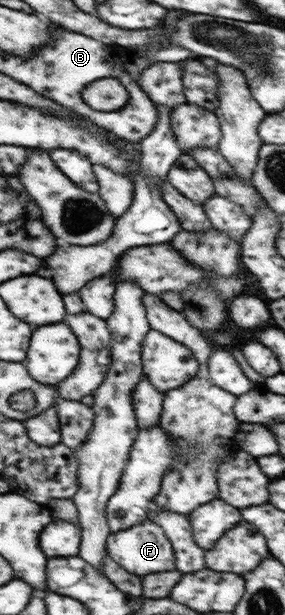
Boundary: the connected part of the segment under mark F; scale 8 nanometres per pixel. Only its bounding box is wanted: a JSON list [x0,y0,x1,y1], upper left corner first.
[107,519,175,576]

